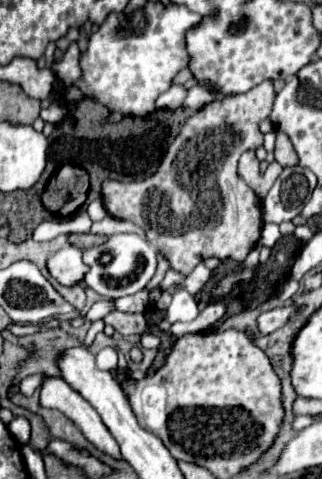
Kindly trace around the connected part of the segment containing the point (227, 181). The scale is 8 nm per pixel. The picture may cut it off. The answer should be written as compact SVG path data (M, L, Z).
M268 80L248 94L206 104L186 120L152 178L142 182L106 180L102 184L104 208L114 218L138 224L170 268L182 276L208 258L244 262L260 238L262 210L260 198L238 176L236 164L244 150L256 150L262 144L258 124L268 118L274 96L274 86Z

